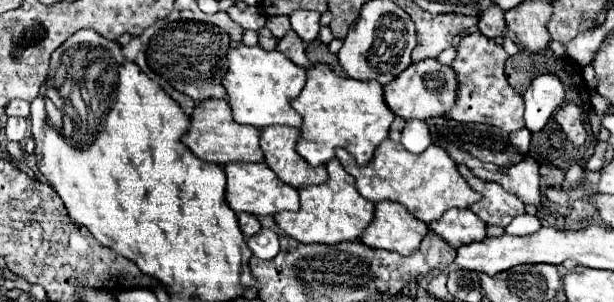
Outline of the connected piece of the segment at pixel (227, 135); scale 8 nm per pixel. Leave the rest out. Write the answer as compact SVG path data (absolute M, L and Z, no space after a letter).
M226 99L200 101L192 113L192 125L182 141L202 161L210 161L218 165L226 165L234 161L246 161L246 163L264 161L264 153L260 149L260 131L250 125L234 123L234 117L232 117L232 111Z

